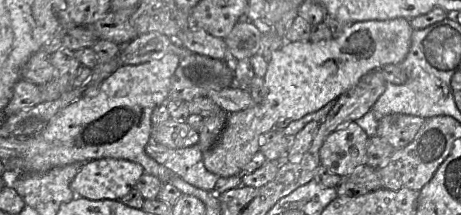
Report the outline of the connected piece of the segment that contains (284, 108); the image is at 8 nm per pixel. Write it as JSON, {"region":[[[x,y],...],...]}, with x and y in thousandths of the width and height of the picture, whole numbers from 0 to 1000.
{"region":[[[857,84],[844,93],[777,98],[748,121],[733,172],[692,195],[620,191],[594,237],[581,284],[579,335],[570,353],[577,442],[562,484],[538,507],[497,530],[490,581],[466,670],[440,716],[445,781],[477,828],[525,814],[527,777],[562,707],[564,637],[594,600],[601,567],[629,553],[642,563],[662,535],[685,521],[729,465],[768,405],[779,372],[837,302],[870,298],[885,260],[894,200],[896,135],[887,93]]]}

